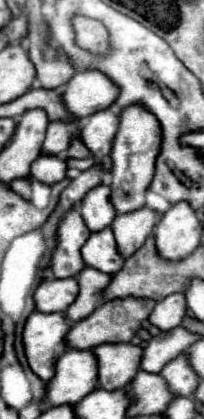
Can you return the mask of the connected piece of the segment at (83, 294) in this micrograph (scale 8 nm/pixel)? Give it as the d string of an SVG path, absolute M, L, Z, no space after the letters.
M85 267L77 275L77 283L79 283L79 295L65 311L65 317L71 323L81 321L95 311L95 307L101 303L101 287L109 283L109 275L101 275L101 271L93 267Z

